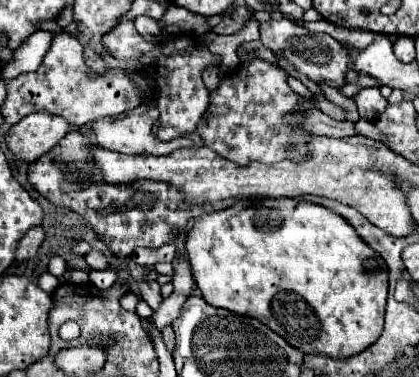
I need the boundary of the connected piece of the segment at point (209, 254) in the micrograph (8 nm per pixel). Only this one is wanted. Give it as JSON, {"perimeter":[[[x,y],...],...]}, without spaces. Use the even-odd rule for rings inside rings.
{"perimeter":[[[269,199],[269,209],[259,209],[249,201],[243,201],[229,209],[201,215],[187,233],[187,255],[193,279],[209,305],[257,317],[269,329],[285,337],[289,345],[307,355],[321,353],[337,359],[353,357],[365,351],[381,335],[389,285],[387,265],[359,239],[345,219],[321,205],[295,199]],[[281,281],[283,301],[273,301],[273,297],[281,293]]]}

